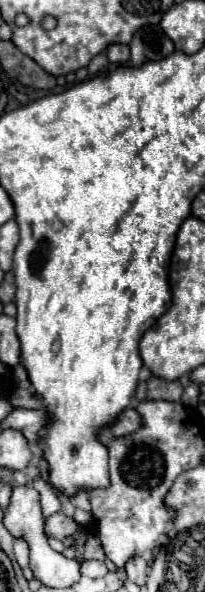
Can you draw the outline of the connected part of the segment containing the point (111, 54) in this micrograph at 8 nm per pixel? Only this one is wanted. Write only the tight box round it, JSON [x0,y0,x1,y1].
[106,44,130,64]

